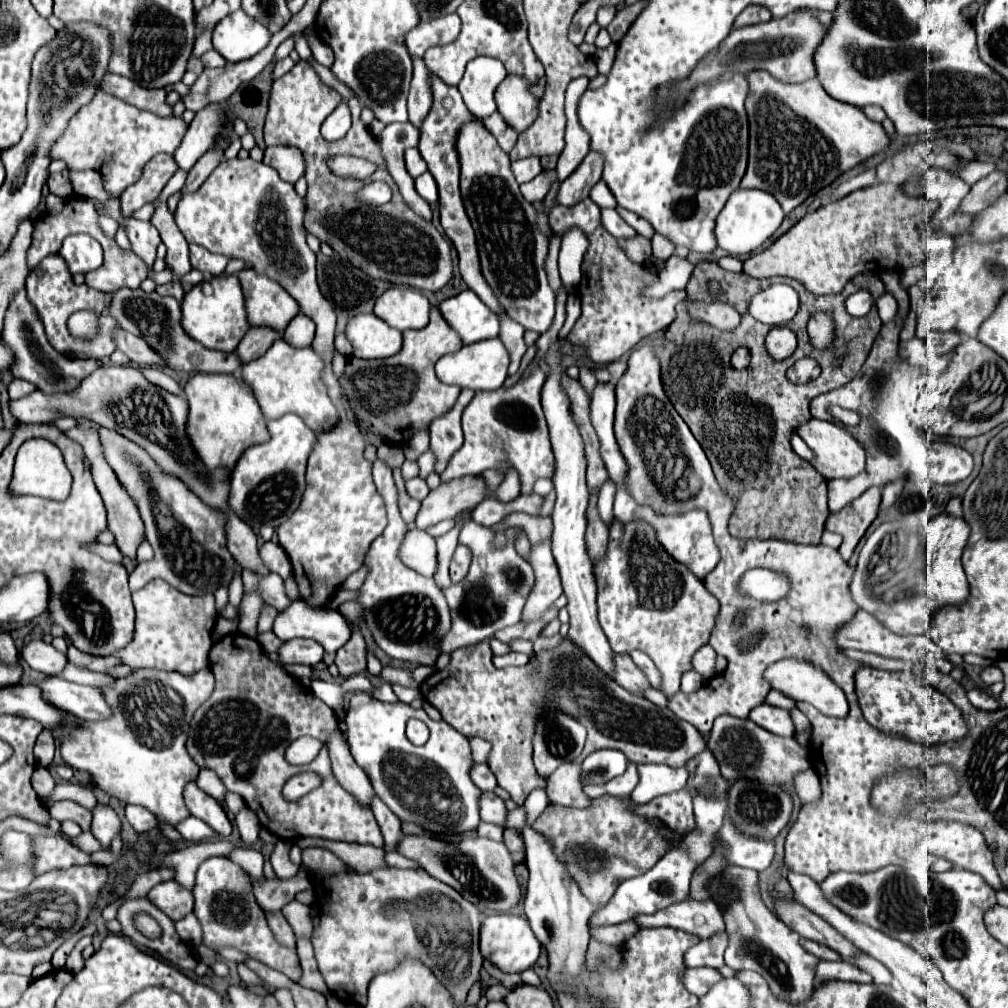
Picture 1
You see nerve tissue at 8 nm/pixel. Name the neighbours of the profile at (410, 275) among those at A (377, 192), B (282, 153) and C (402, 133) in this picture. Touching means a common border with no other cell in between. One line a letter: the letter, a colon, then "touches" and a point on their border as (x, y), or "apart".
A: touches (391, 193)
B: touches (298, 149)
C: touches (408, 205)

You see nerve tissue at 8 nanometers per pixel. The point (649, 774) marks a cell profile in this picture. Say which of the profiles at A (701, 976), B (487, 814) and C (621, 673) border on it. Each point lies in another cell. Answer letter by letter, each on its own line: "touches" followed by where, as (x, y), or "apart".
A: apart
B: apart
C: apart

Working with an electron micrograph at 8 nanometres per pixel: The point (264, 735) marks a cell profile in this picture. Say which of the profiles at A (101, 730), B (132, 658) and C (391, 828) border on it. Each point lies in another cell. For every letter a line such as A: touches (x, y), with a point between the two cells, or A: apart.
A: touches (192, 718)
B: touches (208, 655)
C: touches (378, 826)

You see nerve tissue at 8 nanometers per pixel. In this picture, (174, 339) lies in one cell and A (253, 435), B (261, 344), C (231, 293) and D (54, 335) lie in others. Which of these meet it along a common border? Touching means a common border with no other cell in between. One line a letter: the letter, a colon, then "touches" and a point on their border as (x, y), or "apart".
A: touches (214, 372)
B: touches (238, 357)
C: touches (194, 339)
D: touches (111, 315)

